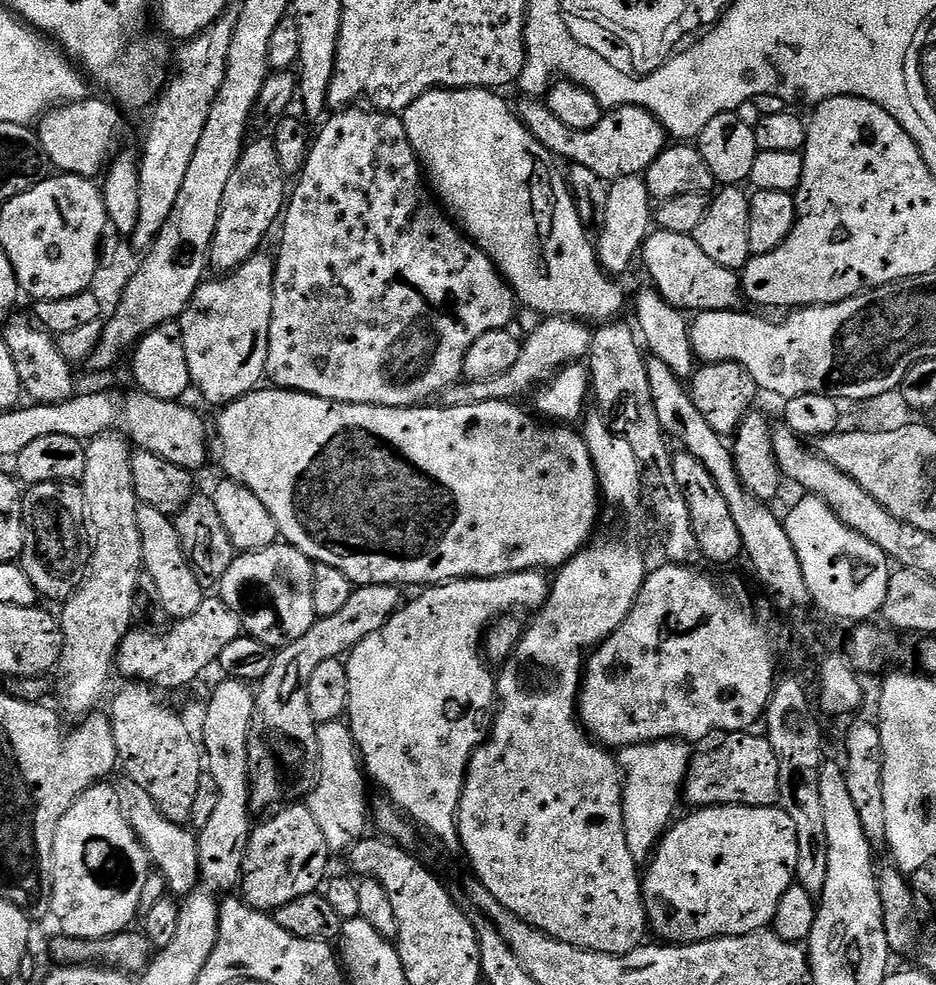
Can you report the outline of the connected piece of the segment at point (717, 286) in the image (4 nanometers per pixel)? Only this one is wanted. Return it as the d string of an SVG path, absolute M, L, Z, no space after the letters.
M667 234L649 235L642 249L642 264L652 275L656 291L662 294L681 310L711 310L723 308L736 310L741 307L742 280L729 268L718 266L718 262L710 262L706 254L698 250L691 236L670 236Z

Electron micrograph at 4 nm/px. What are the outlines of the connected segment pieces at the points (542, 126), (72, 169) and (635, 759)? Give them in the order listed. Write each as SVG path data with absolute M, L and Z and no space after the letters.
M524 98L520 108L518 104L518 115L520 121L534 134L534 138L542 142L545 153L553 157L561 156L568 160L569 165L586 166L586 170L594 170L598 178L609 182L647 172L654 158L658 158L658 154L662 154L666 147L666 133L658 118L638 106L605 111L598 126L590 130L574 130L558 122L547 103L540 98Z
M89 98L80 100L77 104L61 104L59 108L51 108L45 116L40 117L40 145L42 150L46 150L49 165L57 173L96 178L107 169L114 156L112 147L120 132L122 114L113 103L104 100Z
M674 739L619 749L626 846L630 846L630 854L638 862L651 860L656 845L660 843L677 815L676 807L682 804L684 779L688 777L688 767L692 765L694 755L693 749L688 748L691 747L685 741Z

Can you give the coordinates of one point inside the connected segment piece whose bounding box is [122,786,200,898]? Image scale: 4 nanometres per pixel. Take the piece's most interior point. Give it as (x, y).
(172, 850)

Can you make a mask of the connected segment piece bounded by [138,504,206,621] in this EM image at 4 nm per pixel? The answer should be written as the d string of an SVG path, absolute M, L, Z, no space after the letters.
M140 504L138 507L138 534L142 534L144 572L150 578L154 578L154 583L158 585L158 595L162 597L165 617L171 618L173 621L190 618L194 614L194 610L198 610L198 606L202 606L202 602L206 598L206 591L204 592L205 585L200 577L192 569L192 563L186 558L184 547L180 541L180 535L176 529L175 519L162 514L162 510L154 510L154 506Z

